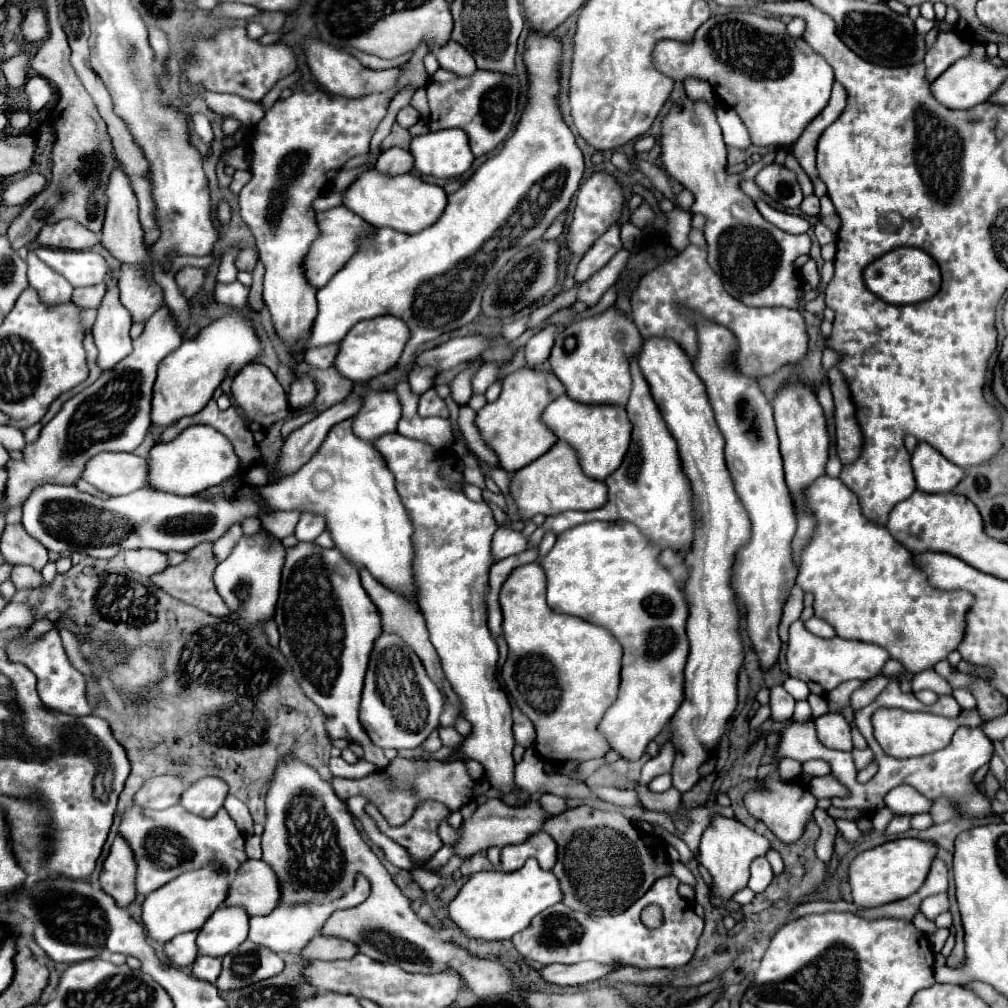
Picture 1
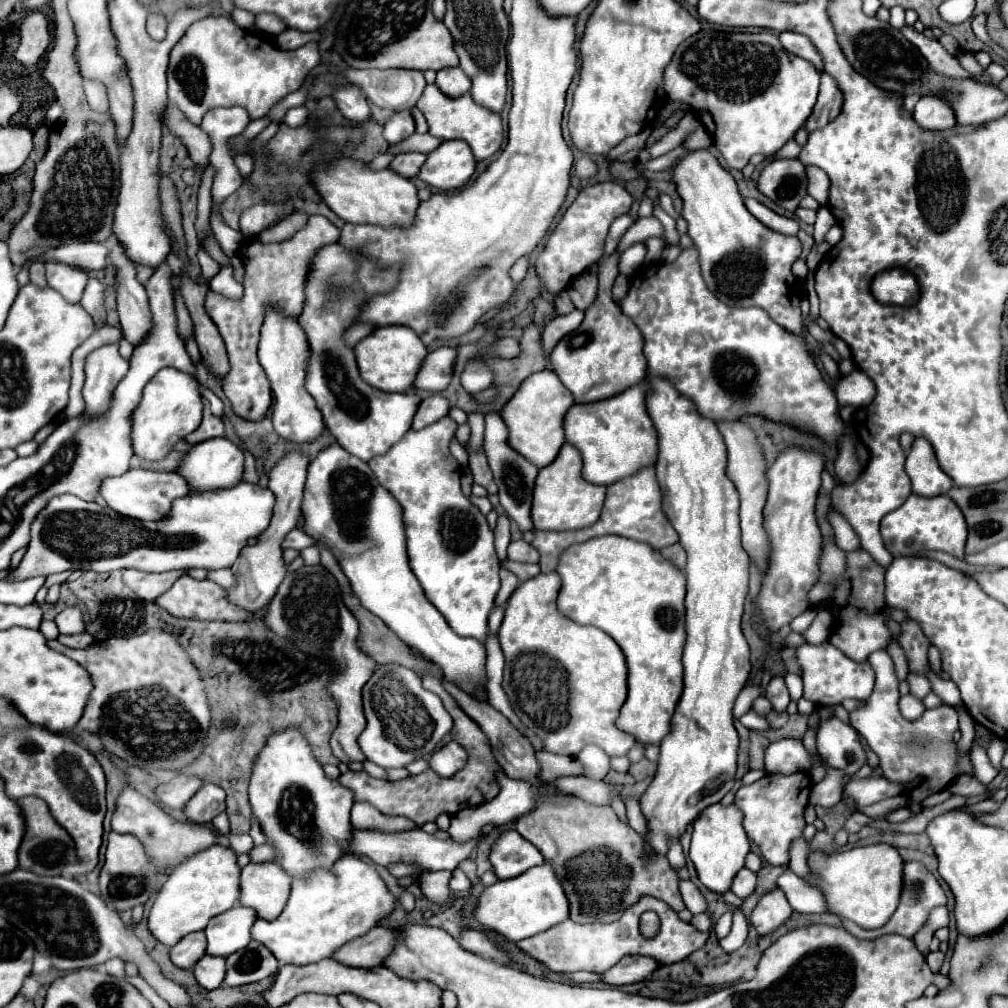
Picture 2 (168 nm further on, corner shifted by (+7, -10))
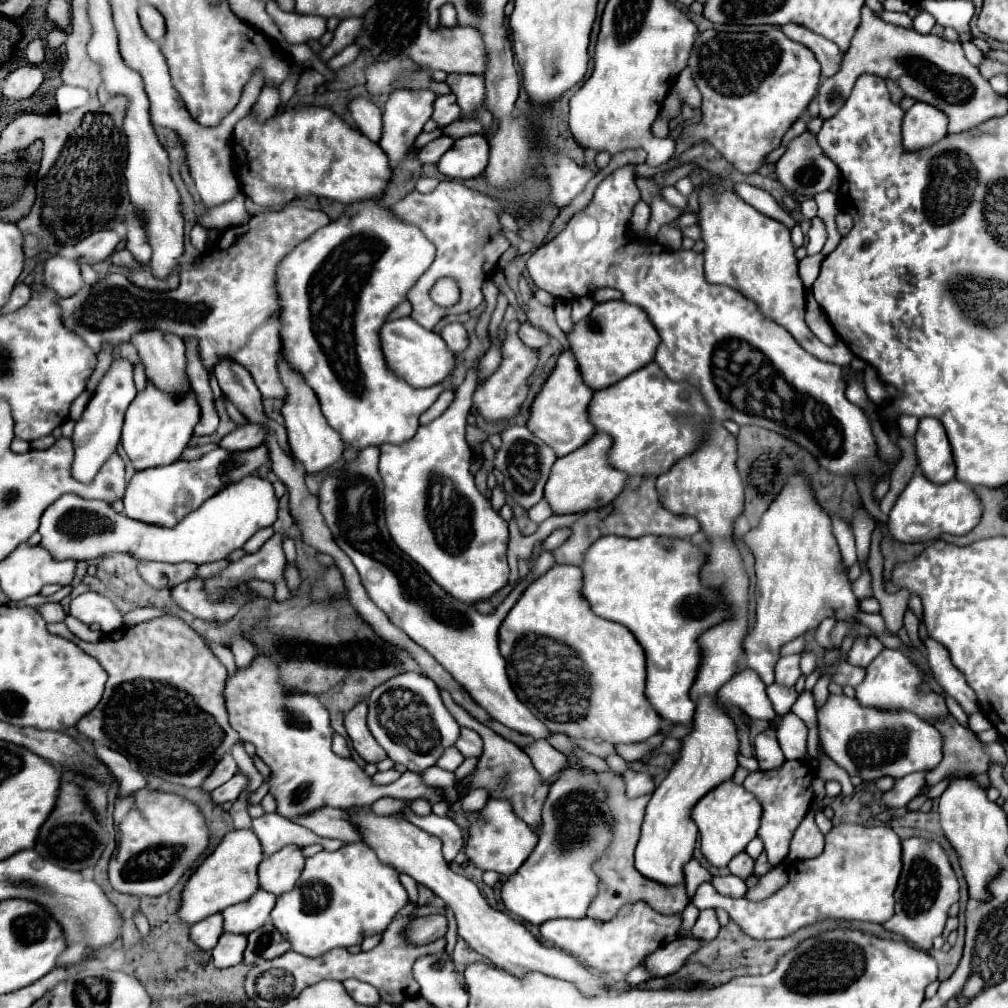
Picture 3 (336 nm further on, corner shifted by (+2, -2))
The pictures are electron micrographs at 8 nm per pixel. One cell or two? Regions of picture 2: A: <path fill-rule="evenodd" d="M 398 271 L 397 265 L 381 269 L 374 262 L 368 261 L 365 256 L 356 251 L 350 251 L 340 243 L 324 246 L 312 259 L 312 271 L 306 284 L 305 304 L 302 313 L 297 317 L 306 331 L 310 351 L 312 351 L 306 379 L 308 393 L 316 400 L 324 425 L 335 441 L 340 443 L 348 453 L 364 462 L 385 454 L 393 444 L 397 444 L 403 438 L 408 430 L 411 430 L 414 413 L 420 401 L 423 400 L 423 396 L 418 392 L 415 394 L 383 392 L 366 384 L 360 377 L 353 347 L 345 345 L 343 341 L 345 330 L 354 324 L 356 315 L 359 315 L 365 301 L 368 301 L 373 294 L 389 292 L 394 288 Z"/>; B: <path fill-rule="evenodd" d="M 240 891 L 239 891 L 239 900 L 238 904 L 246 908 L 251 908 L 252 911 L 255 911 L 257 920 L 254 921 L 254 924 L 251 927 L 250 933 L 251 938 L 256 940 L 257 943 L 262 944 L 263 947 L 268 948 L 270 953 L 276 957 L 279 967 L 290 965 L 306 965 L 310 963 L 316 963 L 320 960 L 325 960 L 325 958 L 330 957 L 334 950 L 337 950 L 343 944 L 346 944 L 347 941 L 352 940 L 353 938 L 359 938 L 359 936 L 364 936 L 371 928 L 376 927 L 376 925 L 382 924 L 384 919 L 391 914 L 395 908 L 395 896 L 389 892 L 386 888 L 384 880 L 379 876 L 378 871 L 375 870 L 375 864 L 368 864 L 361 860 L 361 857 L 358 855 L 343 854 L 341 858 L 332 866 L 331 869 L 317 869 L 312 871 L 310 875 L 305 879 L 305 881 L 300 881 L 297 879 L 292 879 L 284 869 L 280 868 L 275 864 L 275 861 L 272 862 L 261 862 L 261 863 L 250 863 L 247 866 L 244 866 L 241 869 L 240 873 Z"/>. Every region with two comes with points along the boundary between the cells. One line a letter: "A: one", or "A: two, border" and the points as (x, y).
A: one
B: two, border (293, 879), (287, 900), (281, 911), (271, 920), (257, 919)

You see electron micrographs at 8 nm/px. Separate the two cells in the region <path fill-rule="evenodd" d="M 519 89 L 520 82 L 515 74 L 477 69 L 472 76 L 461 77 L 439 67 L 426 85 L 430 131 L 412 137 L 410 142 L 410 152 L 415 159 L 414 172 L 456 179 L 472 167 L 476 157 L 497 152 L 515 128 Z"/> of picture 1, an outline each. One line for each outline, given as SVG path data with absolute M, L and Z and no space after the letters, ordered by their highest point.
M439 67L439 70L430 76L426 85L430 131L459 128L467 134L475 157L493 154L515 128L519 89L520 82L515 74L507 75L500 74L500 71L477 69L472 76L461 77Z
M459 128L414 136L410 152L415 159L415 173L440 179L460 178L476 159L467 134Z

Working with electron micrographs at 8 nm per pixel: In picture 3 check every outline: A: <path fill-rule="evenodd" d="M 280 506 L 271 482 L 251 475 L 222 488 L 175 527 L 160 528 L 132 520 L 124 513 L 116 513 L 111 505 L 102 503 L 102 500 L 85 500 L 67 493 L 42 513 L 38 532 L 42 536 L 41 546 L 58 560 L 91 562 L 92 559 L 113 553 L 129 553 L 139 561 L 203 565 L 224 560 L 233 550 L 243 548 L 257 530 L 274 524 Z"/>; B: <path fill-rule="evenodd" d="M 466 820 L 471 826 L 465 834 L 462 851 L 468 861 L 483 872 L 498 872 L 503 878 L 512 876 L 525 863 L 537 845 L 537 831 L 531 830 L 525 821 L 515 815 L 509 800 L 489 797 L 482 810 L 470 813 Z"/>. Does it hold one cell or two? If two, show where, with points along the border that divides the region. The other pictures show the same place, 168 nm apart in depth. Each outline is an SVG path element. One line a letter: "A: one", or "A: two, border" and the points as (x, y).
A: one
B: one

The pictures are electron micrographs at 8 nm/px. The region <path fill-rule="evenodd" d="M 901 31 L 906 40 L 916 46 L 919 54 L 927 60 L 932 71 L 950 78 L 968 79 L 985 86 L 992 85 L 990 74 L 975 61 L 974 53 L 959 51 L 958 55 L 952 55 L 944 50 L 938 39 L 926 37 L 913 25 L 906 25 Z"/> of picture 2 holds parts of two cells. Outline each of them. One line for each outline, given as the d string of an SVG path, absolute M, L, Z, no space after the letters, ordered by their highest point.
M906 25L906 27L901 28L901 31L906 40L911 42L913 46L916 46L919 54L927 60L932 71L950 78L968 79L984 84L985 86L992 85L991 76L988 72L984 72L980 75L969 74L967 70L964 70L964 68L960 66L955 55L944 50L940 42L938 42L938 39L926 37L925 34L918 32L913 25Z
M959 51L958 55L955 55L960 66L967 70L969 74L980 75L985 72L985 68L980 63L975 61L974 53Z

